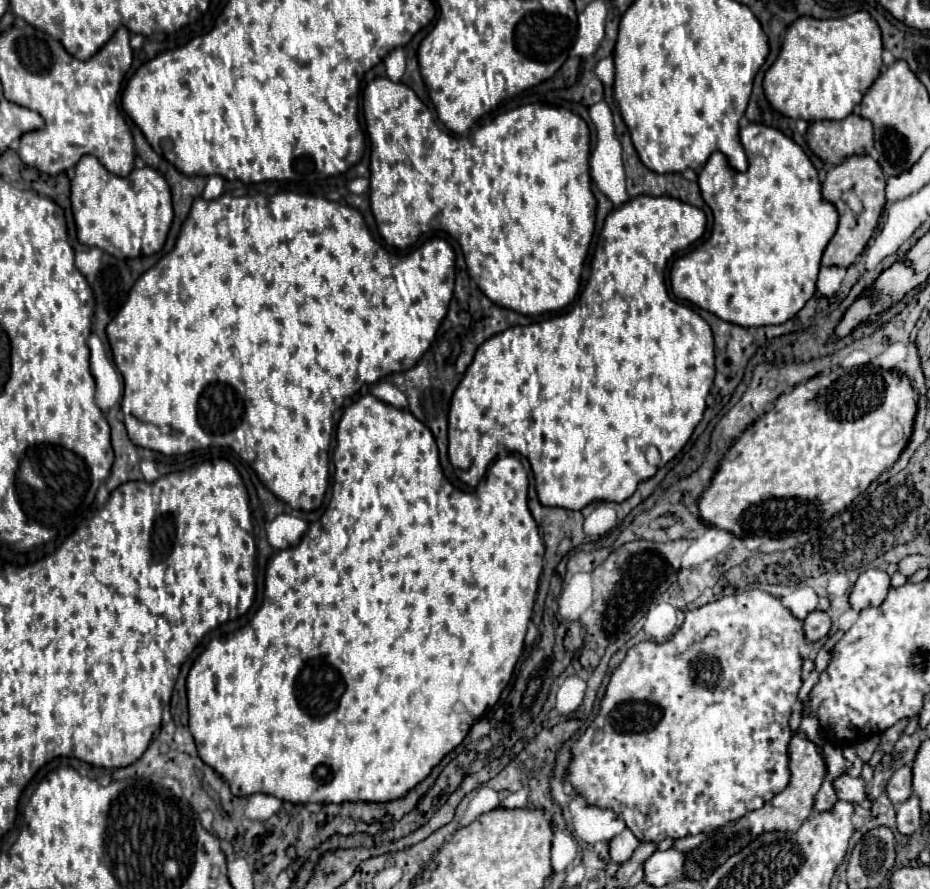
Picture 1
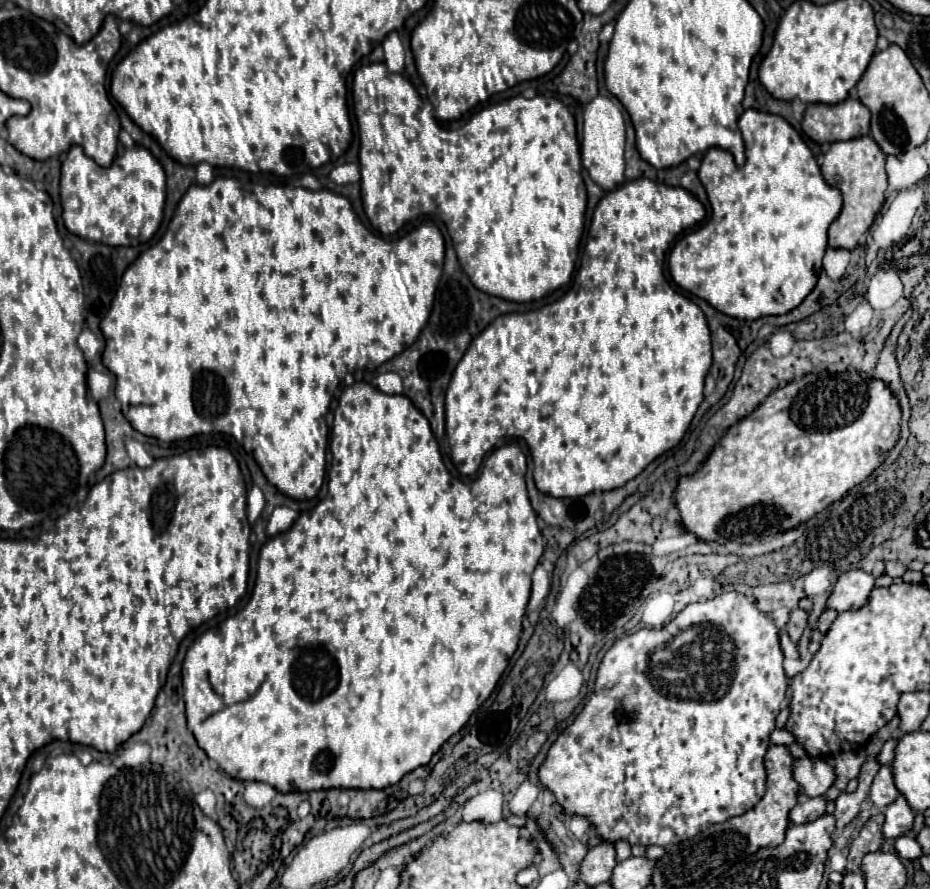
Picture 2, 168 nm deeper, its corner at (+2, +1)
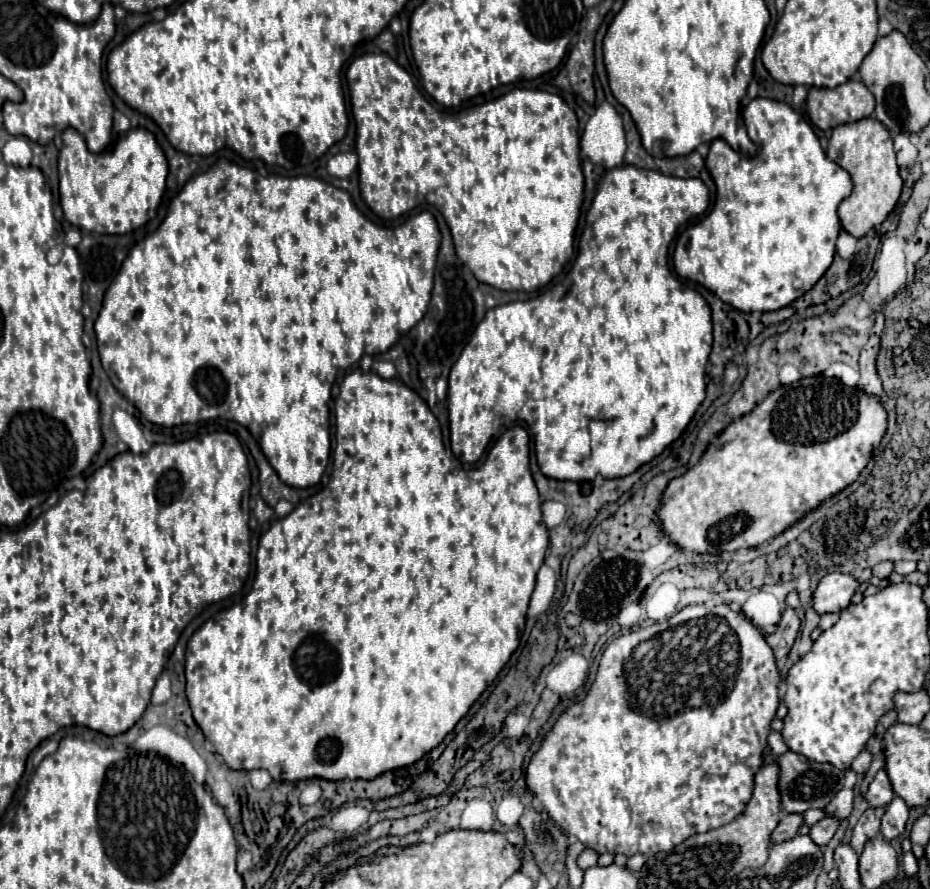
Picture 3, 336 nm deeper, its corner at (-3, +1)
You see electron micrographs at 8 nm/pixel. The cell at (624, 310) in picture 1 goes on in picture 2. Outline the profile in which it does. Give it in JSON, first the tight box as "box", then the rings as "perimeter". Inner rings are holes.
{"box":[445,178,712,496],"perimeter":[[[637,178],[637,180],[627,180],[615,190],[607,192],[599,204],[595,206],[593,220],[587,232],[587,242],[585,250],[581,256],[581,266],[569,286],[569,290],[555,302],[545,304],[537,310],[531,312],[513,312],[513,314],[503,314],[497,316],[467,348],[463,358],[459,360],[453,378],[447,388],[445,396],[445,432],[449,436],[449,446],[451,446],[451,458],[461,474],[473,474],[483,462],[483,456],[511,440],[523,440],[531,452],[533,458],[533,476],[535,484],[541,492],[547,492],[551,496],[585,496],[591,492],[605,492],[623,486],[637,474],[645,470],[649,462],[653,462],[657,456],[667,452],[669,448],[677,446],[679,440],[685,436],[699,404],[703,402],[703,382],[705,374],[709,372],[712,365],[712,345],[709,338],[709,328],[707,328],[707,318],[701,312],[701,308],[673,290],[673,286],[667,282],[663,274],[663,262],[665,262],[665,252],[671,248],[675,236],[697,222],[705,218],[705,208],[703,204],[685,188],[677,186],[667,186],[661,182],[653,182],[649,178]]]}

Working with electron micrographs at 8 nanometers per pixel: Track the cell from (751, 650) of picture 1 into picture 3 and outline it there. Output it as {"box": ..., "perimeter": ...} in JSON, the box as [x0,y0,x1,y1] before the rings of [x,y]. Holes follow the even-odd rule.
{"box":[526,604,780,856],"perimeter":[[[702,604],[686,606],[684,610],[680,610],[680,614],[674,614],[664,626],[654,624],[648,628],[640,628],[608,644],[608,648],[602,654],[600,668],[598,668],[594,684],[590,686],[588,696],[582,700],[582,704],[580,702],[572,704],[558,718],[554,728],[548,732],[540,750],[532,756],[528,764],[526,784],[542,800],[544,810],[550,814],[552,820],[560,824],[560,828],[568,828],[568,834],[578,836],[578,840],[586,848],[592,848],[598,854],[612,852],[612,854],[634,856],[640,852],[640,854],[652,856],[662,850],[668,852],[694,834],[708,832],[712,828],[720,828],[732,822],[736,816],[740,816],[746,810],[746,804],[750,802],[752,792],[754,792],[754,776],[764,762],[762,752],[768,746],[770,724],[776,718],[776,710],[780,704],[778,684],[780,684],[780,672],[776,668],[774,652],[768,646],[764,632],[756,628],[756,624],[752,624],[750,618],[746,618],[740,610],[732,610],[726,604],[720,604],[714,608],[706,608]],[[678,626],[716,626],[716,630],[714,632],[702,630],[696,638],[696,646],[692,646],[686,654],[678,654]],[[668,628],[672,628],[672,640],[664,642],[664,630]]]}

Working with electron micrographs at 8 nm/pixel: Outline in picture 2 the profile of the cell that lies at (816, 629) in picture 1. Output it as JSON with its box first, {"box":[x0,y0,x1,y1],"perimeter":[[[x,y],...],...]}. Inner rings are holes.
{"box":[787,608,807,642],"perimeter":[[[795,608],[791,610],[789,614],[789,624],[787,624],[787,634],[793,642],[797,642],[803,634],[803,630],[807,628],[807,612],[801,610],[801,608]]]}

